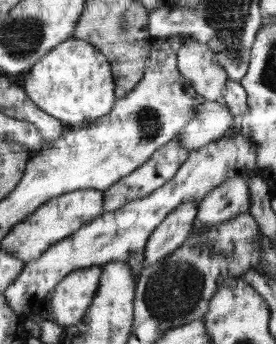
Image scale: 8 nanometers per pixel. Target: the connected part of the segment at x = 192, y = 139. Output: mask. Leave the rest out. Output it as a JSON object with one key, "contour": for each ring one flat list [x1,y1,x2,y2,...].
{"contour":[[205,101,197,107,194,117,184,126,178,141,190,152,201,149,224,138,236,119,224,101]]}

